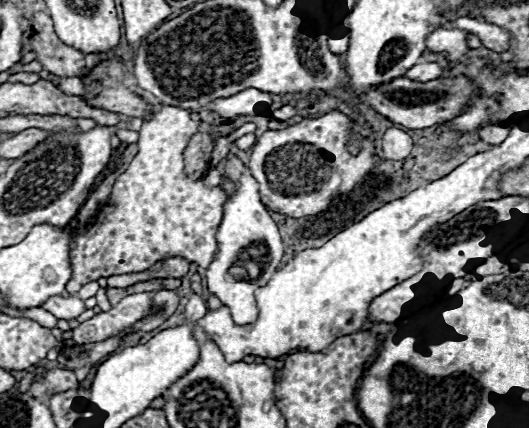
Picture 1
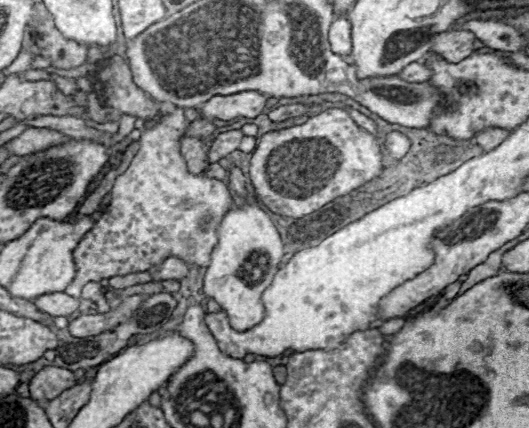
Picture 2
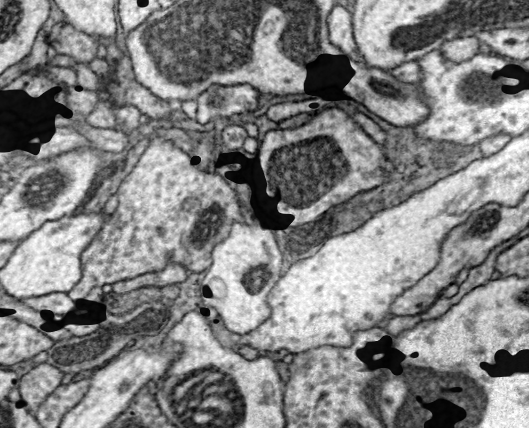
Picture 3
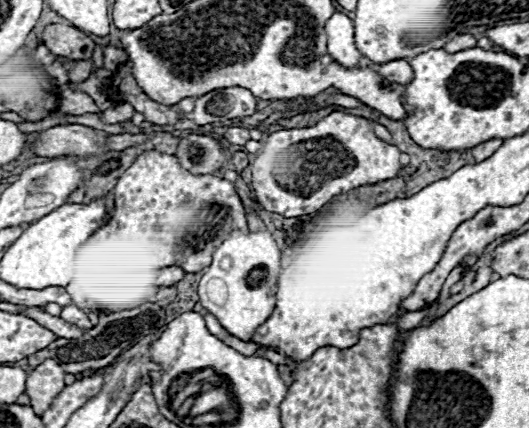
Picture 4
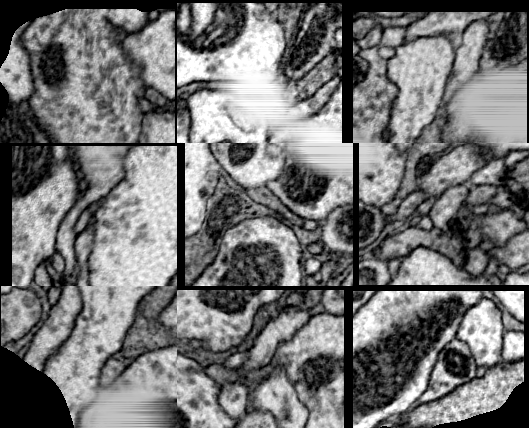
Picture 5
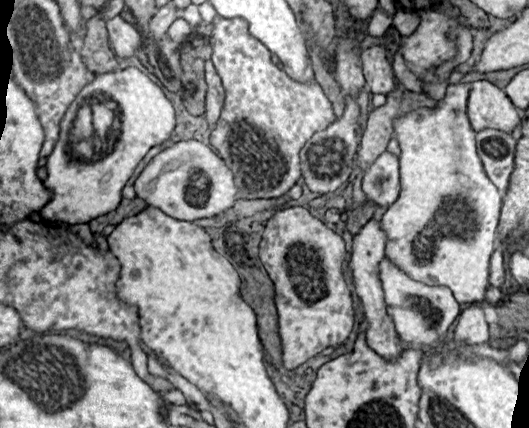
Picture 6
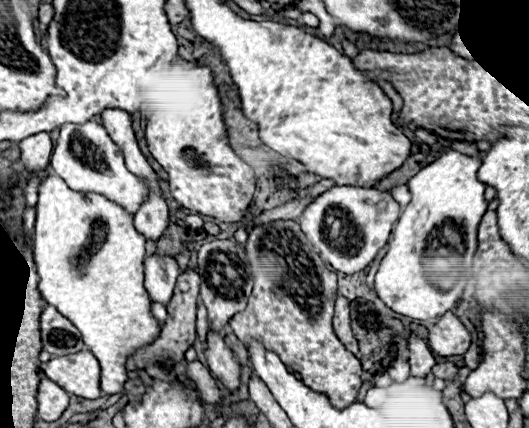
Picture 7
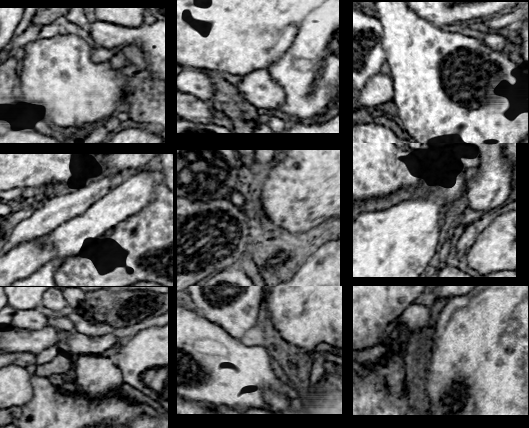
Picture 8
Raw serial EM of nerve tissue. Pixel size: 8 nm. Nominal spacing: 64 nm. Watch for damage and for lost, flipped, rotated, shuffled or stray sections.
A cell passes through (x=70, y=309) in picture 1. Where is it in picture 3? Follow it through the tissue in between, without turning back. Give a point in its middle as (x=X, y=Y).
(x=54, y=303)

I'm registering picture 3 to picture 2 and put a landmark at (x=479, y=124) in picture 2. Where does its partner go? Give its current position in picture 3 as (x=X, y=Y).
(x=484, y=125)

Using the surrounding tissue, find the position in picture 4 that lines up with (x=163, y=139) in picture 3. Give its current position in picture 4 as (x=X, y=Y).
(x=159, y=142)

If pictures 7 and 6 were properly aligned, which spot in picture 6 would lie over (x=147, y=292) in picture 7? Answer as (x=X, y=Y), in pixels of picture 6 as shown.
(x=402, y=166)

